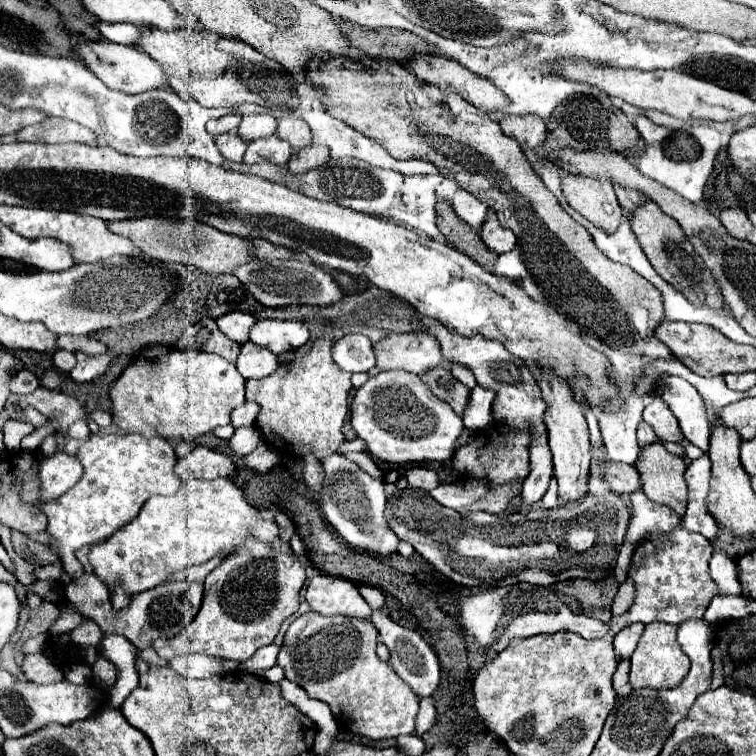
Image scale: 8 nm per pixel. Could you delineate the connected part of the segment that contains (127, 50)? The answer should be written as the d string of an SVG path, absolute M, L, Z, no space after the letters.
M95 41L95 43L81 43L75 47L79 57L85 61L85 65L109 87L117 89L127 95L137 95L151 89L167 89L165 85L165 71L157 61L153 61L145 51L137 47L117 45L111 41Z

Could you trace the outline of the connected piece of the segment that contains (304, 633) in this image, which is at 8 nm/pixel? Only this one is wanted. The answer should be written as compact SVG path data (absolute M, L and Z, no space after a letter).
M305 613L297 617L285 633L277 665L283 667L285 679L303 687L309 697L325 701L337 723L351 729L342 731L369 739L409 735L415 729L419 697L377 657L375 645L377 629L369 621L343 615L323 617L319 613Z

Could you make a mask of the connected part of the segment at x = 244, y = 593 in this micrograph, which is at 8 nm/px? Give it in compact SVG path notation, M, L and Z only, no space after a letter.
M249 539L235 555L221 561L205 579L203 605L183 633L157 651L163 661L185 653L203 653L219 659L245 661L259 647L271 645L281 623L297 613L305 569L281 539L273 545Z

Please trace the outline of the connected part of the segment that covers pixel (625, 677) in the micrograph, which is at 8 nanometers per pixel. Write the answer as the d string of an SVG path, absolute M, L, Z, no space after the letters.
M625 659L617 665L617 671L613 675L613 689L619 697L625 697L625 695L631 693L631 687L629 687L629 659Z

